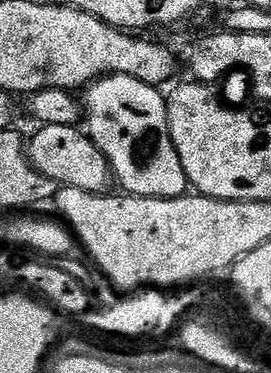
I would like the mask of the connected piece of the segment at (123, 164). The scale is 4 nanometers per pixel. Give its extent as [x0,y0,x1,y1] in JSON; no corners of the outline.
[84,74,188,198]

